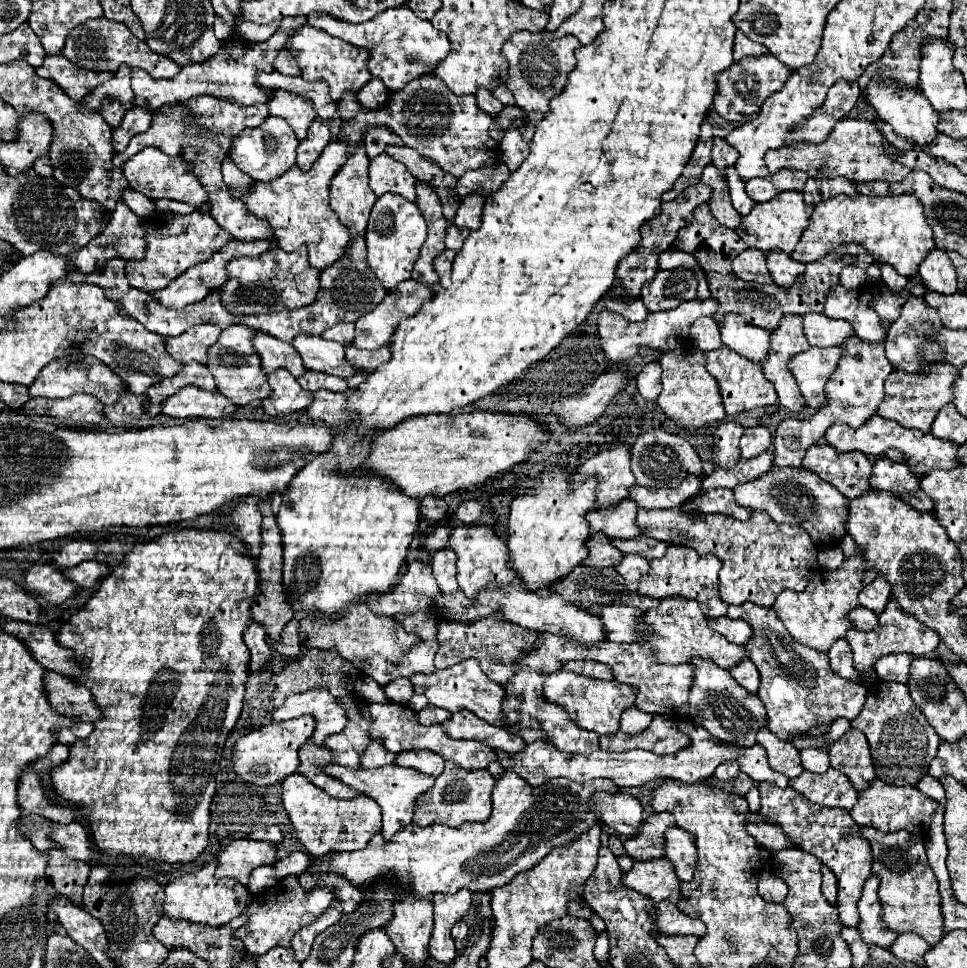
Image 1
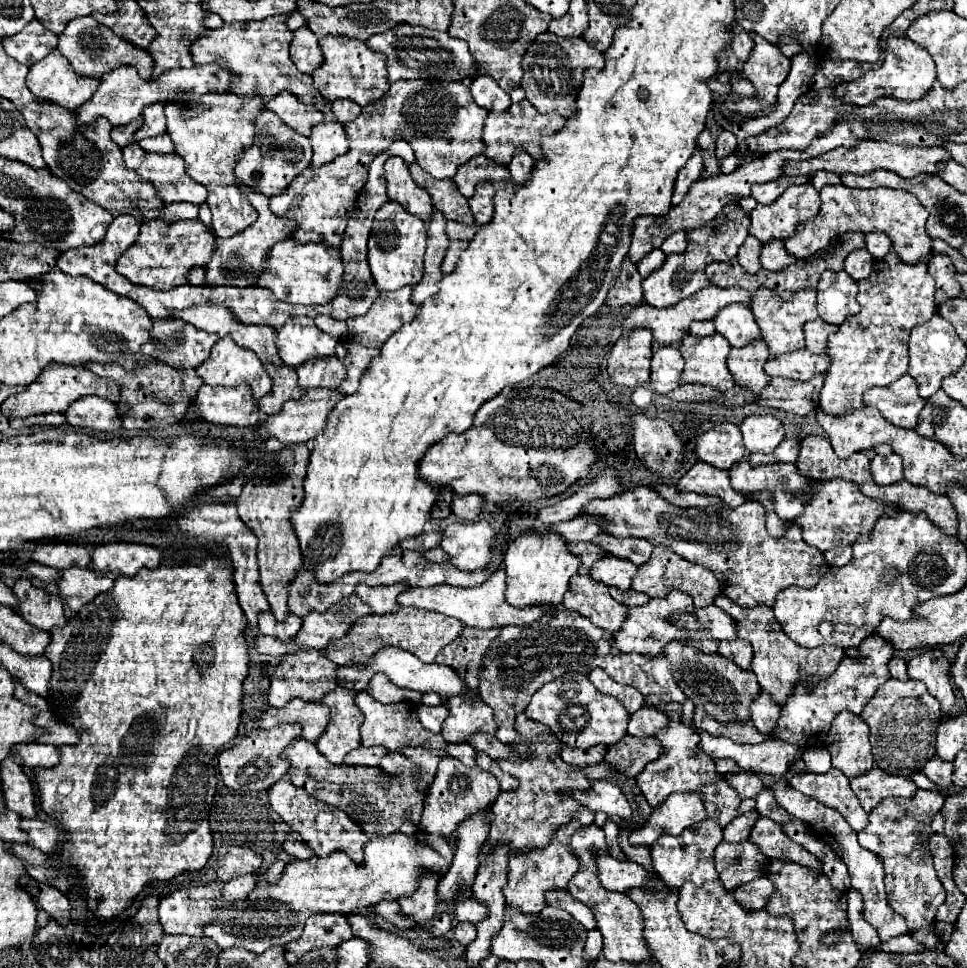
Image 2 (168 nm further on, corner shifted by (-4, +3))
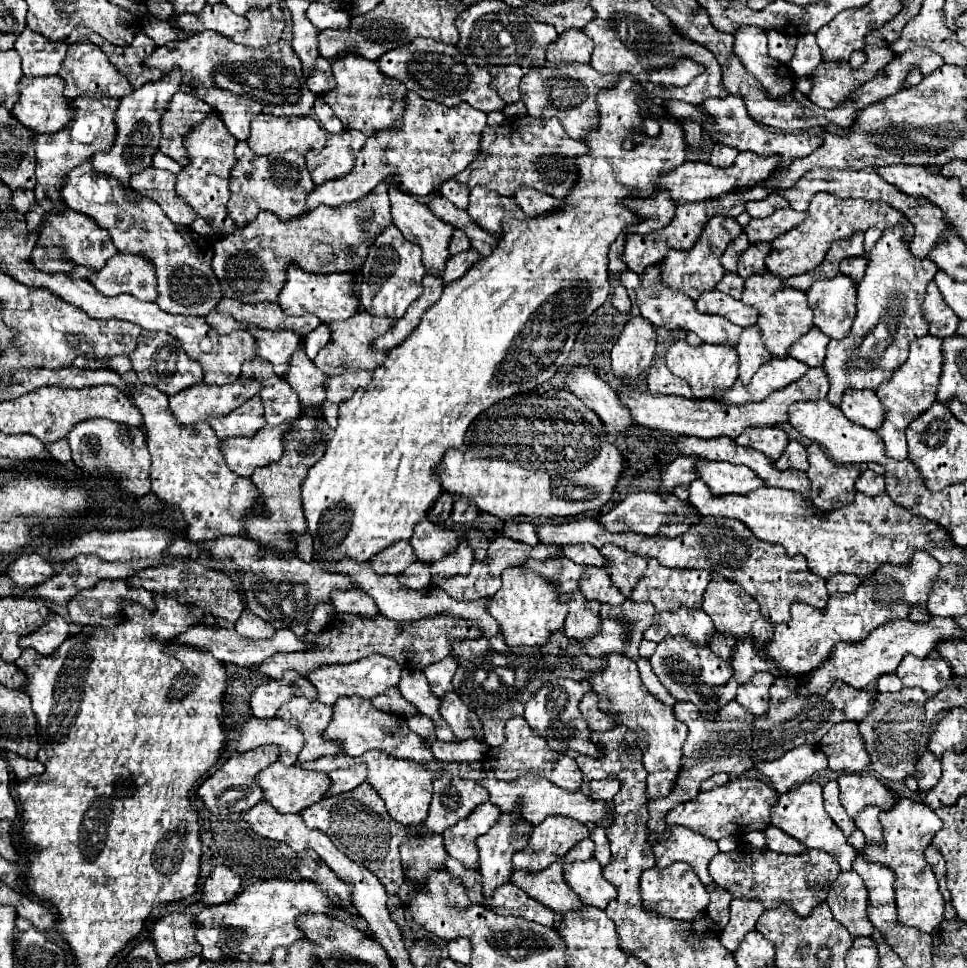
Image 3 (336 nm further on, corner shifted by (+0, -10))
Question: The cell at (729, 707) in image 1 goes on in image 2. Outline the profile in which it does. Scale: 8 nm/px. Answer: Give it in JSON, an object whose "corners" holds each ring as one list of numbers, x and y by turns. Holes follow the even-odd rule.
{"corners":[[672,641,666,645,666,653,662,653,670,661,670,669,674,671,674,679,686,697,694,701,696,707,706,709,714,719,728,721,748,721,750,719,750,703,758,697,760,685,750,669,738,669,732,661,726,661,720,653,708,655,692,645,678,645]]}

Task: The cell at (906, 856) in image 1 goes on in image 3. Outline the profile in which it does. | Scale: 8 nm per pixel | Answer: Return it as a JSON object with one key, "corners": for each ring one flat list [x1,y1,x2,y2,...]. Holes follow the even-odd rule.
{"corners":[[902,798,902,802,894,810,880,812,880,824,884,830,884,844,866,844,860,854,868,862,882,862,890,870,894,870,898,922,922,932,932,932,944,920,944,898,938,890,934,872,930,870,930,866,926,866,924,850,932,842,934,834,942,828,942,820,930,806]]}

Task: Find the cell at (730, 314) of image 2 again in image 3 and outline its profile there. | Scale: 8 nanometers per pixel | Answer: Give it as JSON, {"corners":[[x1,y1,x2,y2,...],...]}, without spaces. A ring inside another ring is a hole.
{"corners":[[650,266,646,270,646,274,640,276,642,278,642,290,636,290,638,308,646,320,650,320,654,326,662,326,662,328,690,330,690,332,698,334,702,342,708,342,708,344,730,344,730,346,738,344,740,334,744,330,742,326,736,326,722,316,710,316,710,314,698,312,694,300,686,298,684,294,674,294,672,290,666,290,666,286,662,286,662,278,658,278,658,274,660,274,660,270]]}

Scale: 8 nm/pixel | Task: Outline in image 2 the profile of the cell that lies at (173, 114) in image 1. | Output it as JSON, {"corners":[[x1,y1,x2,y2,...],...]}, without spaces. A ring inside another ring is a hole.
{"corners":[[158,135,152,139,142,139,138,143,144,151,154,151,154,153,172,153,174,151,174,143,170,141,168,135]]}

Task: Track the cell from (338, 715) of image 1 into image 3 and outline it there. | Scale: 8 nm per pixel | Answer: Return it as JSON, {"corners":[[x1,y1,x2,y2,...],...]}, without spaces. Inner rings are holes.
{"corners":[[250,718,242,726,242,736,238,740,238,752,248,752,264,744,274,744,280,748,280,760,282,764,290,766,296,762,302,746,304,746,304,734,300,728,292,726,290,722,282,718]]}

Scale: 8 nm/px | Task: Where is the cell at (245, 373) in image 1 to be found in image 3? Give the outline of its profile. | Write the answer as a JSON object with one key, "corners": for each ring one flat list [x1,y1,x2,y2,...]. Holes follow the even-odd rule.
{"corners":[[238,378,238,380,234,380,230,384,224,384,224,386,200,382,200,384,194,384,186,390,180,390,174,396,170,396,168,406,182,426,190,426,192,422,206,420,208,416,214,416,214,414,226,414,226,410,234,410,234,406,242,406,242,402,260,394,260,390,262,390,262,384,256,378,248,378,246,382,242,382,242,378]]}

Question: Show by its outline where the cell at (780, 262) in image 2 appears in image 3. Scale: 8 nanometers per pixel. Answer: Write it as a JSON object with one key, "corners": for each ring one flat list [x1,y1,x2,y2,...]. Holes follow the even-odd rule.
{"corners":[[758,242,758,246,748,246,746,254,742,254,742,262,738,262,738,274,746,280,750,276,756,274,764,274,766,272,766,256,770,254,772,246,766,246,766,242]]}

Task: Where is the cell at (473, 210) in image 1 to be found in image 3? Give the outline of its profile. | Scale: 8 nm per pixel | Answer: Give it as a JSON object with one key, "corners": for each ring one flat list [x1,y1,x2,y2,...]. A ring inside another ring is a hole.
{"corners":[[474,186,470,190,470,206,468,206,470,218,490,232,492,236,502,234,502,220,512,216,512,218,524,218,526,214,514,204,514,198,510,196,500,196,498,192,486,190,484,186]]}

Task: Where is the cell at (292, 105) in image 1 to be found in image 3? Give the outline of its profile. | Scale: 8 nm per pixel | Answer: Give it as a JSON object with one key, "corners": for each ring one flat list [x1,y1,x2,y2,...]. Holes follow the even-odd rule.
{"corners":[[258,114,252,120,252,132,248,138,248,146,258,156,286,150,306,154,306,150,320,150,324,144,326,132,312,116,290,118]]}

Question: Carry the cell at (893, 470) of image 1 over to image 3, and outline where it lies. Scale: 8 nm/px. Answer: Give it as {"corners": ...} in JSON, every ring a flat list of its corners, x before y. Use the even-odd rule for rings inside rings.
{"corners":[[866,470,860,474,858,482,856,482,856,490,866,494,866,496,880,496,886,492,886,482,884,482,884,476,872,472,872,470]]}

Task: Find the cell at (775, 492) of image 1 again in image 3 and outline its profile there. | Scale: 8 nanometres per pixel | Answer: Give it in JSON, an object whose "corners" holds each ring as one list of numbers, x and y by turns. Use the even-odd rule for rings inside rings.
{"corners":[[698,462,700,478,710,486,712,494,748,494,766,486,748,466,734,466,728,462]]}

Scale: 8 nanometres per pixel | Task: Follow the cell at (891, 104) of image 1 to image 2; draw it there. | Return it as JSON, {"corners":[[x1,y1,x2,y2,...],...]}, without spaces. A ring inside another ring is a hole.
{"corners":[[888,37,884,47,884,61,878,67,866,71,862,77,836,85,834,93,838,93,838,97,842,97,842,101,846,101,848,105,870,105,874,99,886,95,892,95,900,101,916,101,928,93,934,79,934,61,930,53,926,53,926,49,922,49,906,37]]}

